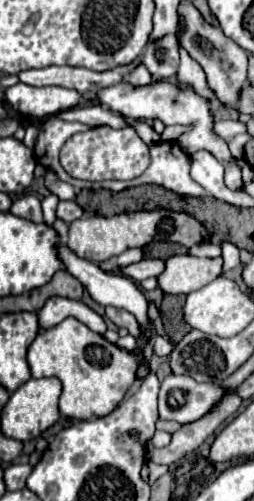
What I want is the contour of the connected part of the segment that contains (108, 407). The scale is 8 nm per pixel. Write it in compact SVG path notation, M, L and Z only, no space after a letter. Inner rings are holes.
M64 318L64 322L38 332L28 348L28 364L32 376L56 376L62 382L62 416L90 420L108 416L116 408L136 380L138 360L134 352L120 350L104 336L88 330L88 326L76 318Z

